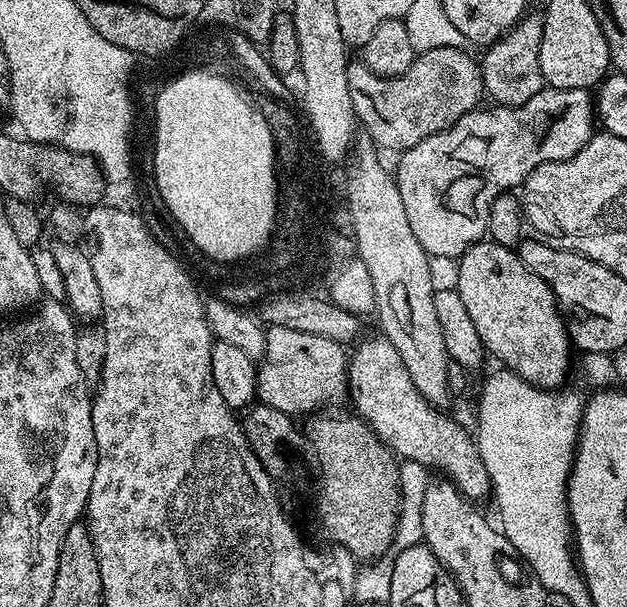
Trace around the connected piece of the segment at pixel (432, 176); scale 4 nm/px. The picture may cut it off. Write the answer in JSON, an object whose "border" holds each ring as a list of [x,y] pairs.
{"border":[[[544,86],[543,90],[523,105],[517,105],[516,107],[491,105],[489,107],[488,111],[476,109],[465,113],[465,117],[457,120],[448,131],[439,131],[436,135],[425,137],[425,141],[421,141],[407,151],[402,152],[398,156],[399,164],[396,165],[395,171],[393,167],[393,178],[397,189],[401,193],[401,202],[405,205],[405,213],[409,216],[409,225],[413,228],[417,241],[421,241],[421,245],[427,250],[428,256],[440,255],[441,257],[458,259],[459,256],[464,255],[471,246],[480,242],[487,235],[489,209],[493,205],[493,201],[497,201],[499,195],[514,192],[530,177],[537,165],[556,163],[562,159],[573,157],[591,140],[592,135],[596,134],[597,131],[597,103],[593,98],[592,92],[585,87],[581,89],[561,89],[560,87]]]}

